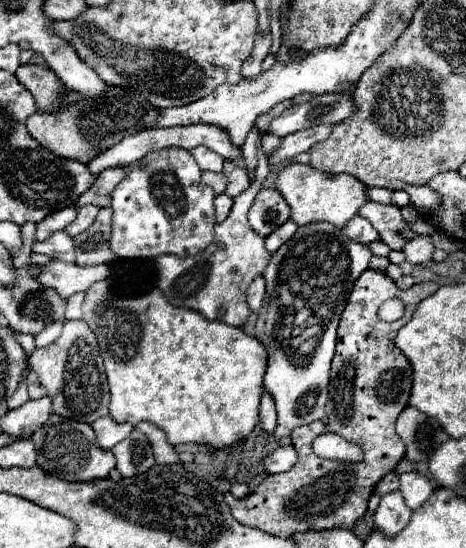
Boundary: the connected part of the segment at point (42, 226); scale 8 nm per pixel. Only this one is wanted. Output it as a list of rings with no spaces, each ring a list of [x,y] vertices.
[[[67,206],[67,208],[61,208],[49,216],[45,216],[39,224],[37,224],[37,234],[35,238],[37,240],[45,240],[49,238],[53,232],[57,230],[65,230],[65,226],[69,226],[77,216],[77,210],[75,206]]]

